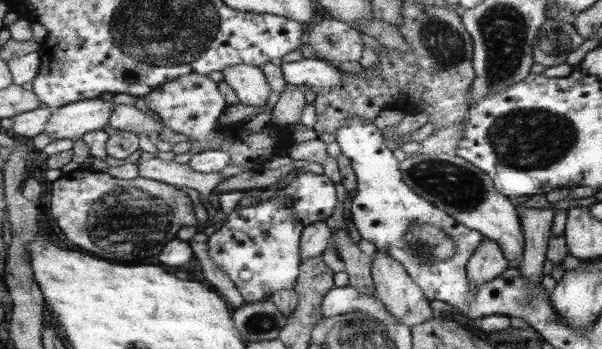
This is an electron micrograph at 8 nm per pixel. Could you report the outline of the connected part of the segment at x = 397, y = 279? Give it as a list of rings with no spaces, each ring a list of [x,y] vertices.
[[[376,250],[370,262],[371,276],[375,285],[375,297],[385,304],[386,309],[401,322],[412,327],[420,325],[432,316],[431,301],[422,293],[419,285],[411,278],[407,269],[390,252]]]

